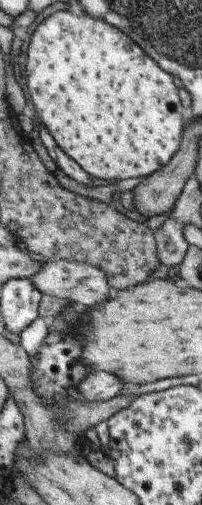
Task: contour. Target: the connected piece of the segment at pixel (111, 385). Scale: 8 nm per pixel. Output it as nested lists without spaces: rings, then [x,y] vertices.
[[[94,371],[79,383],[75,396],[87,402],[105,401],[117,397],[123,391],[124,384],[123,379],[113,373]]]

